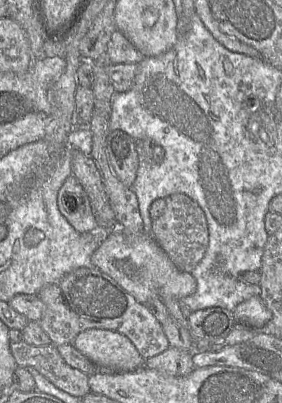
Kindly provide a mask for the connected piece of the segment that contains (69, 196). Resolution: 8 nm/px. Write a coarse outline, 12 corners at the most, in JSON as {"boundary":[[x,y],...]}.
{"boundary":[[73,174],[57,204],[78,233],[98,226],[89,197]]}

